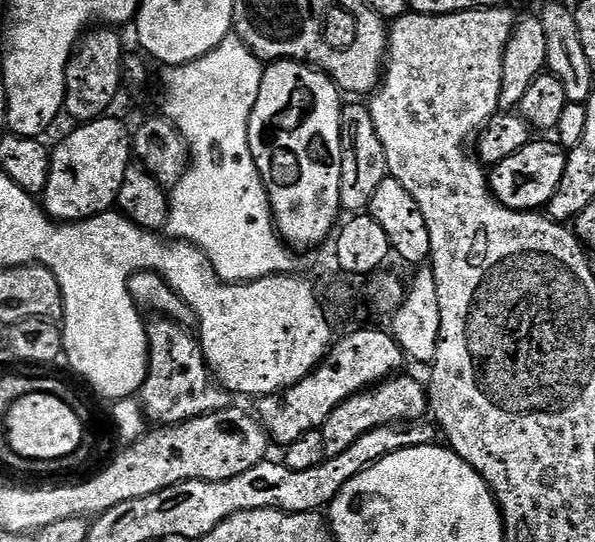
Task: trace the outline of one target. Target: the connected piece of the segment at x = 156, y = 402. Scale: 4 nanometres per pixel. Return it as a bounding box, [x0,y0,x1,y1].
[139,319,230,426]

